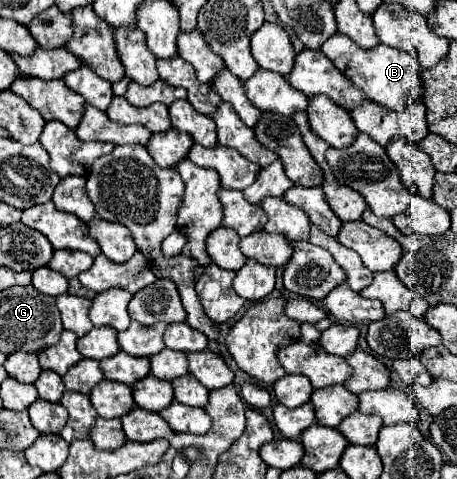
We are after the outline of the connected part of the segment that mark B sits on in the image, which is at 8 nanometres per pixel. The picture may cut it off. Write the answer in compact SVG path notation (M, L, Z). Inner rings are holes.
M334 33L320 47L320 51L324 51L324 55L340 69L340 73L344 77L348 77L356 87L360 87L366 93L366 97L384 105L386 109L402 111L406 105L408 93L412 93L414 97L422 95L422 81L420 81L420 69L422 67L420 67L416 53L386 47L382 43L372 47L372 49L362 49L354 41L350 41L350 37L346 37L342 33Z

